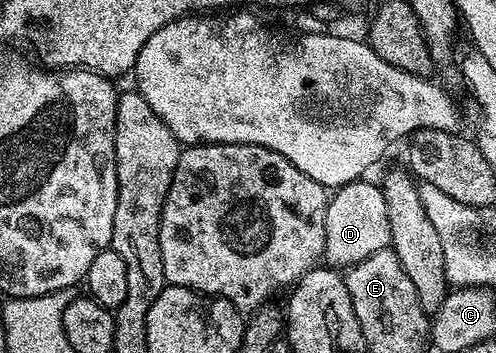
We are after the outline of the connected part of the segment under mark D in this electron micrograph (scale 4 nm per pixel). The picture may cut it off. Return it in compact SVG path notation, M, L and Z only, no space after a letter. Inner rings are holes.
M359 178L348 182L343 188L333 189L326 202L326 251L327 261L338 266L353 266L364 262L376 250L390 247L390 223L388 206L384 206L384 194L370 178Z

